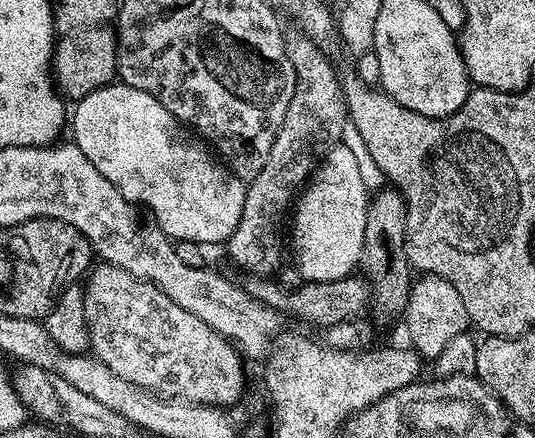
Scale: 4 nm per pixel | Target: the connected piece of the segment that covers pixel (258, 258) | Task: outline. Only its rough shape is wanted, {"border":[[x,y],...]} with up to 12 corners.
{"border":[[289,36],[296,76],[226,242],[248,275],[286,253],[286,214],[350,121],[342,77]]}

